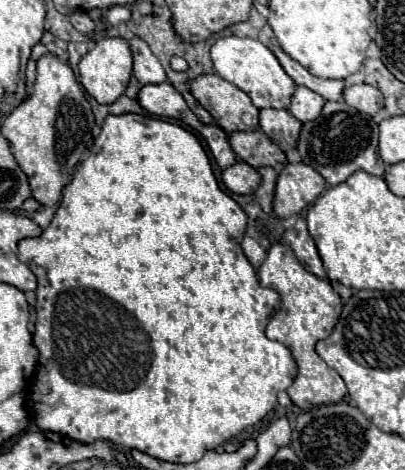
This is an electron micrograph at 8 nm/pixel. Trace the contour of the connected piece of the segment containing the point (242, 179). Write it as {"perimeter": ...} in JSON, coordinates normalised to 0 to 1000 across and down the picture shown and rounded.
{"perimeter":[[[580,345],[551,362],[551,391],[575,413],[625,413],[644,387],[644,374],[625,353],[605,345]]]}

